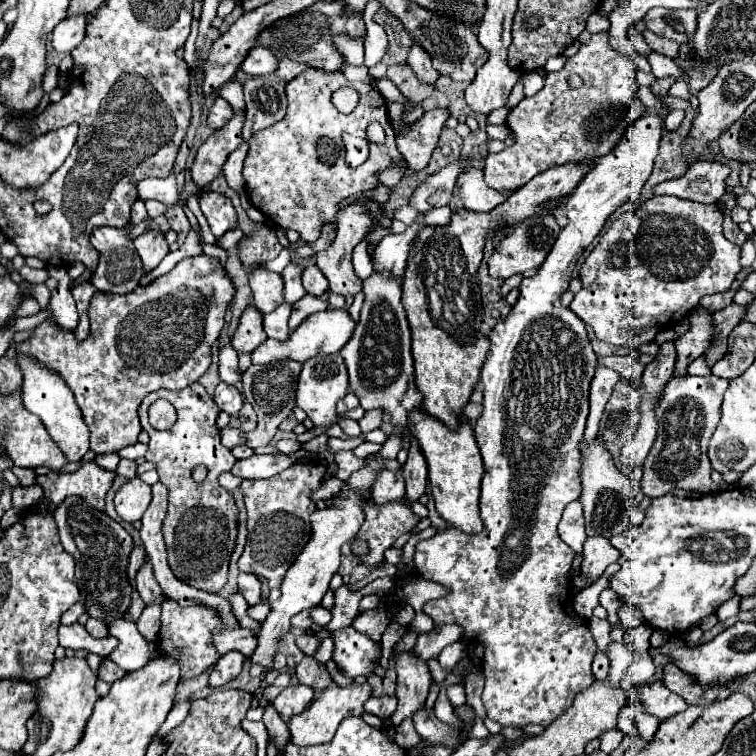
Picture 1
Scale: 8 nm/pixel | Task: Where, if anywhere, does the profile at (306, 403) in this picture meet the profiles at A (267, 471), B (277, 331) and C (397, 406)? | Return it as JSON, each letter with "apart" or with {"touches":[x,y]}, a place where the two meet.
{"A":"apart","B":"apart","C":{"touches":[346,369]}}

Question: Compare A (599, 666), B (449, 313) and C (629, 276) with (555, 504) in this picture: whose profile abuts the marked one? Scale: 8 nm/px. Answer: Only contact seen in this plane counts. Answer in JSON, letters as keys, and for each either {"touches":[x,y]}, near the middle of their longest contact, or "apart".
{"A":{"touches":[591,667]},"B":{"touches":[485,358]},"C":{"touches":[578,316]}}

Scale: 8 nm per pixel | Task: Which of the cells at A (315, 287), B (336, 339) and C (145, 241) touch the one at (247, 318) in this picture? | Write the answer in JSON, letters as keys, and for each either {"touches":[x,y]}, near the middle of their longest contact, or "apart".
{"A":"apart","B":{"touches":[259,344]},"C":"apart"}

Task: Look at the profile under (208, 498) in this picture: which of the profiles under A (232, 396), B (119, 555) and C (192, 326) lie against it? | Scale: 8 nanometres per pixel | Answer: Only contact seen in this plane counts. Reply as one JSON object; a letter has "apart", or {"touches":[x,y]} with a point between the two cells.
{"A":{"touches":[216,403]},"B":"apart","C":{"touches":[158,390]}}

